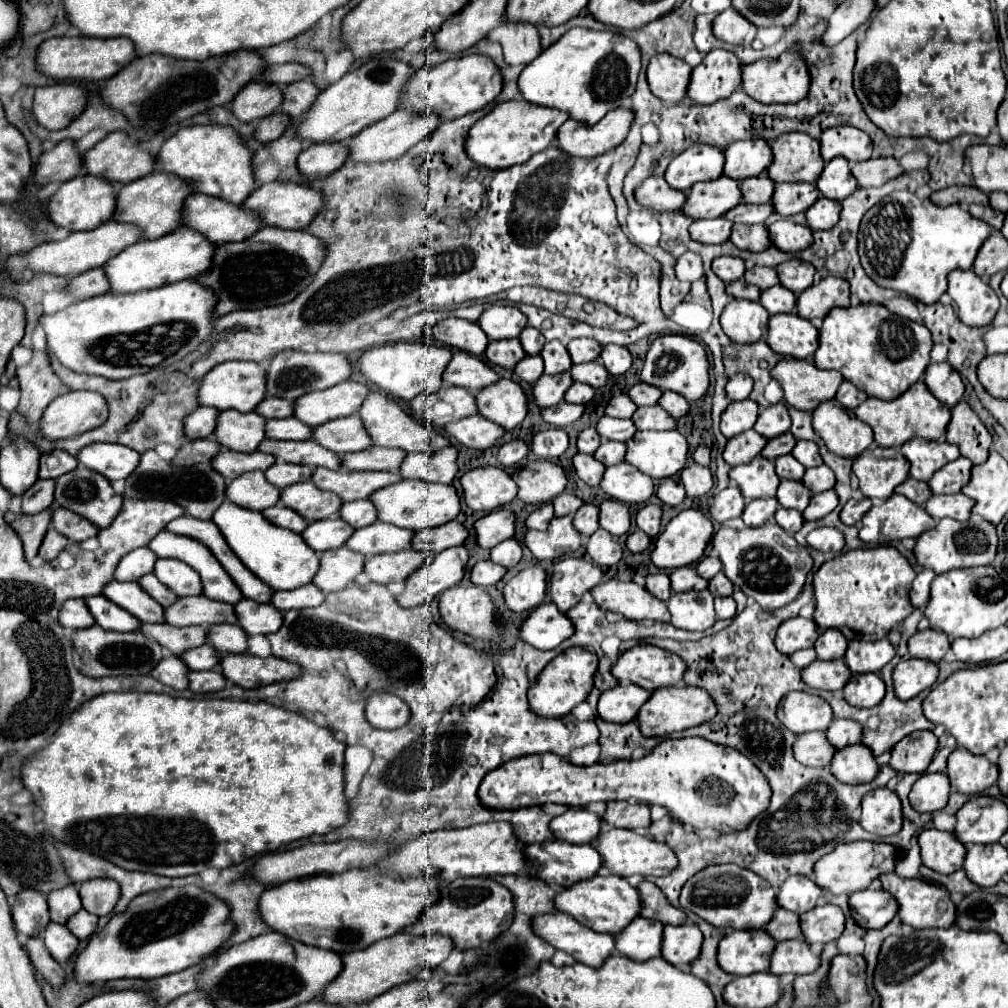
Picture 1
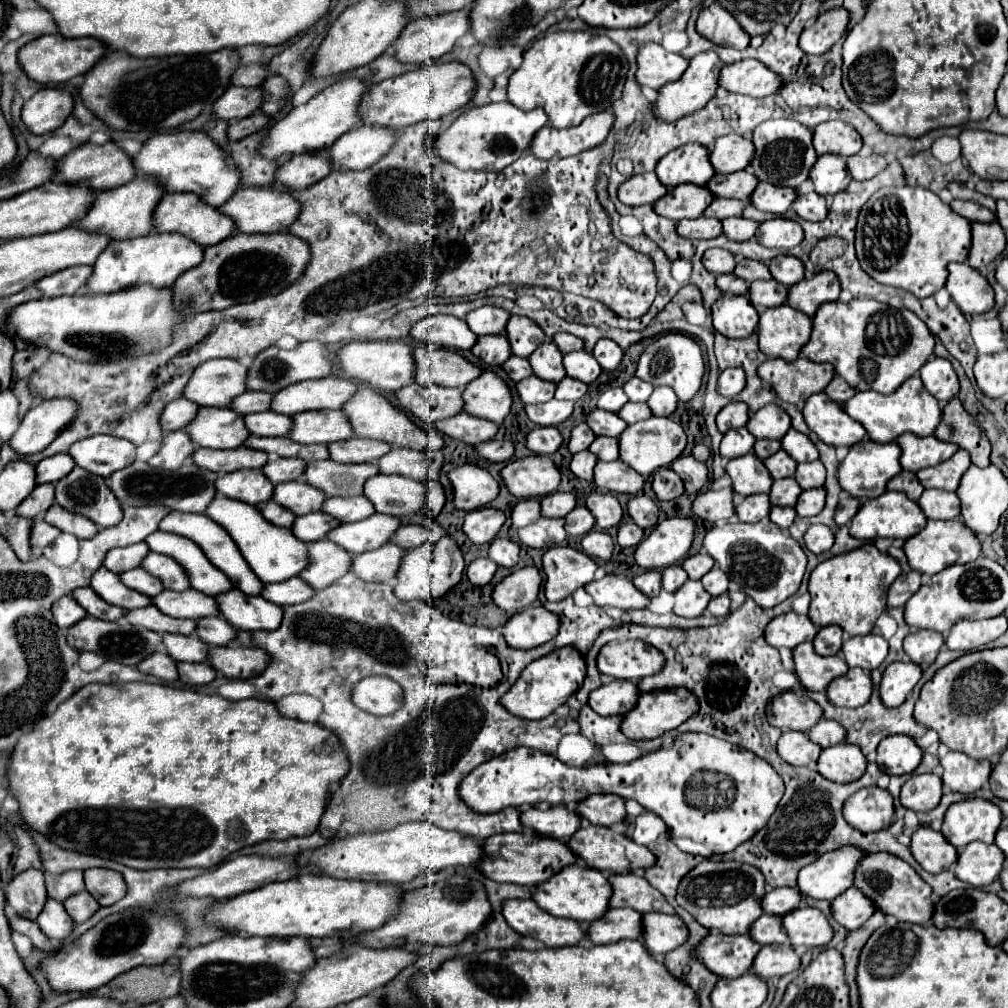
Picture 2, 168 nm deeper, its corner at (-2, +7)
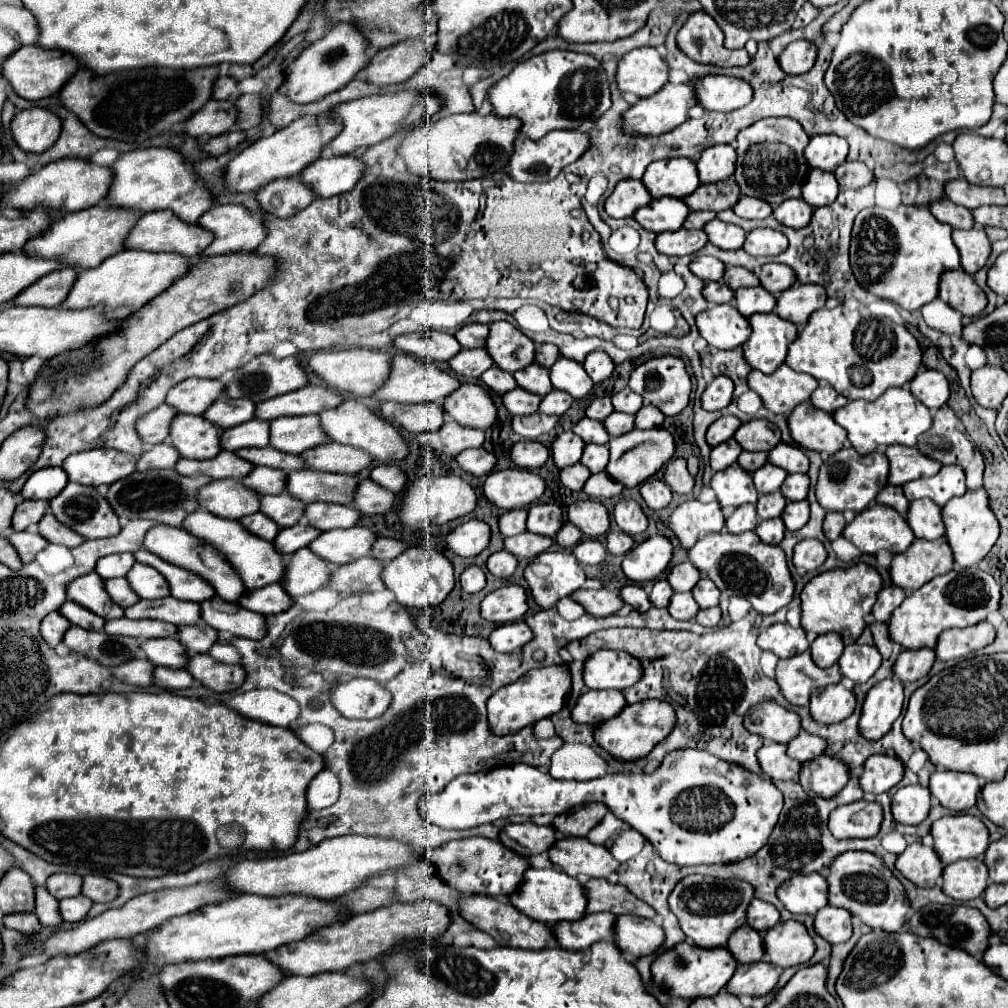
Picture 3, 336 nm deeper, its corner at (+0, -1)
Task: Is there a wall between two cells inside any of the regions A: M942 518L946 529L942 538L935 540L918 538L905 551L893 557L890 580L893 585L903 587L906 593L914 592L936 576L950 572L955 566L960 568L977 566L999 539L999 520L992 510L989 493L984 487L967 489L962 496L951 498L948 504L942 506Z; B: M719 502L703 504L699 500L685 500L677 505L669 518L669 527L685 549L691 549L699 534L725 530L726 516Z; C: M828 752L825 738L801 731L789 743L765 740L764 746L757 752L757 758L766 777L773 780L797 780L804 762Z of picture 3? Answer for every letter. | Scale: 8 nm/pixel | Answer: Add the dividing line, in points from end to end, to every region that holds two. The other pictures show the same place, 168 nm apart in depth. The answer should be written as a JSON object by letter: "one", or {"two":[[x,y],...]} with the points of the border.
{"A":{"two":[[945,535],[944,538],[952,551],[953,563],[955,565]]},"B":"one","C":{"two":[[787,743],[787,752],[802,763]]}}

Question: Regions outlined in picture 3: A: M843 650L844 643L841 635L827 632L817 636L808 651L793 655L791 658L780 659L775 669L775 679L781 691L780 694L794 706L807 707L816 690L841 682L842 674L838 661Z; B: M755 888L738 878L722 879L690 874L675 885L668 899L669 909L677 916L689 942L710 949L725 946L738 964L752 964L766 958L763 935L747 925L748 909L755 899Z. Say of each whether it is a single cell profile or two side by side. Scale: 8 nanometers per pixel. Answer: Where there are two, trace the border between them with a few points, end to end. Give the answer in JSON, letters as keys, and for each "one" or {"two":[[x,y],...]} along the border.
{"A":{"two":[[809,650],[812,660],[820,667],[824,668],[837,663]]},"B":{"two":[[746,925],[741,925],[728,938],[726,947]]}}

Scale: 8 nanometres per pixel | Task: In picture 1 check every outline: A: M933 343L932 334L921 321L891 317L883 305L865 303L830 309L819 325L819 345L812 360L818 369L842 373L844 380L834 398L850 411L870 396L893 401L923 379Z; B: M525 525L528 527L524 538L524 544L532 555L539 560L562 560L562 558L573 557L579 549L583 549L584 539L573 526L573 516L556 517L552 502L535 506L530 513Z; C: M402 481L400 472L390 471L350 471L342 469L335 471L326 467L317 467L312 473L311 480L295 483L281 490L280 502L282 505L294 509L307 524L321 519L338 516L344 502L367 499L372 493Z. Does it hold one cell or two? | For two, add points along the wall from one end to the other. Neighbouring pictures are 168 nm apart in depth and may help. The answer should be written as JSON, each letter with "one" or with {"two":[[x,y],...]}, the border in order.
{"A":{"two":[[844,380],[848,380],[870,395]]},"B":{"two":[[555,517],[544,530],[528,530]]},"C":{"two":[[311,479],[316,486],[322,490],[331,490],[344,501]]}}

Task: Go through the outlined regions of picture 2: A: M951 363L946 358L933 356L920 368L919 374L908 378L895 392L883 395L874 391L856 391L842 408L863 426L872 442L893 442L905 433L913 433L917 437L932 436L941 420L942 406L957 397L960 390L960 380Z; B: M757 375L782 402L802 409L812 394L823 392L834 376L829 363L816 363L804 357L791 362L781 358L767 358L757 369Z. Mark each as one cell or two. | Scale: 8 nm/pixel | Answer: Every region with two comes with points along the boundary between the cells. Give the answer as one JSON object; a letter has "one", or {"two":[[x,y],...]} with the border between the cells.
{"A":{"two":[[919,374],[922,385],[941,406]]},"B":"one"}

